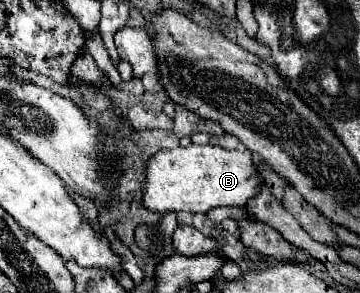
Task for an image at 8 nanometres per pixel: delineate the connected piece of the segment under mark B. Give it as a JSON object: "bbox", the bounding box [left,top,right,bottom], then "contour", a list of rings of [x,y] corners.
{"bbox":[143,144,263,214],"contour":[[[189,144],[189,146],[179,146],[173,150],[159,150],[147,164],[147,176],[143,182],[143,206],[147,206],[149,210],[167,214],[167,212],[179,212],[179,210],[187,210],[187,212],[209,212],[211,208],[217,206],[245,206],[249,198],[259,194],[259,186],[263,184],[261,174],[255,168],[253,162],[253,154],[251,150],[227,150],[221,146],[197,146],[197,144]]]}

